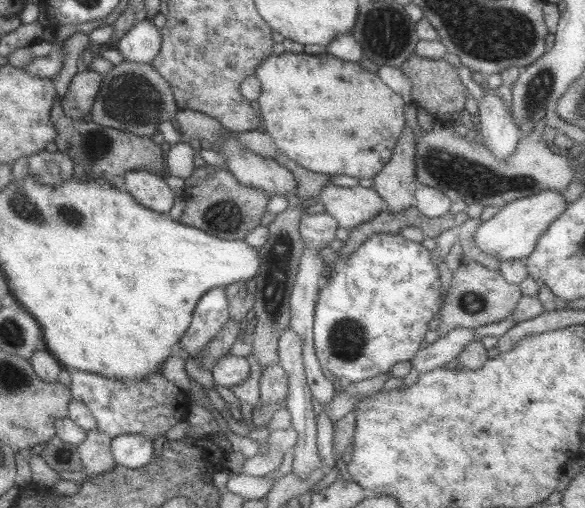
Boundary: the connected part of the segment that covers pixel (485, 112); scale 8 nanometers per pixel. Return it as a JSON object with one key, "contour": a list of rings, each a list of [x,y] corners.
{"contour":[[[483,85],[485,96],[479,104],[480,124],[477,129],[486,148],[496,158],[506,160],[514,154],[522,134],[495,89]]]}

